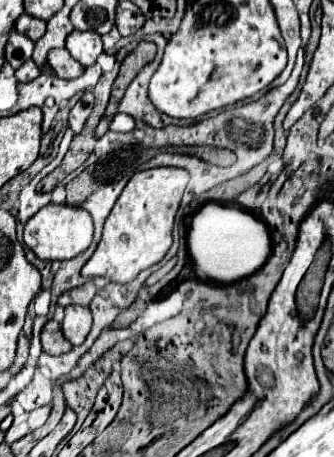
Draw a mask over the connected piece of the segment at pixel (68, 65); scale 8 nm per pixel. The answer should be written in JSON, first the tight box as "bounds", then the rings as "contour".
{"bounds":[47,49,85,79],"contour":[[[51,49],[47,55],[47,61],[49,61],[51,69],[55,71],[55,75],[63,77],[63,79],[79,77],[85,71],[83,65],[79,61],[75,61],[65,49]]]}

